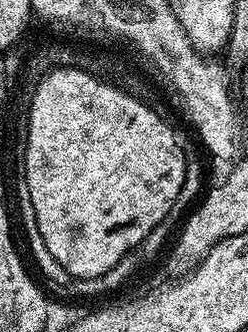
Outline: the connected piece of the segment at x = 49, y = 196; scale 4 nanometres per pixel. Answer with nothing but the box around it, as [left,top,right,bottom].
[24,68,185,278]

